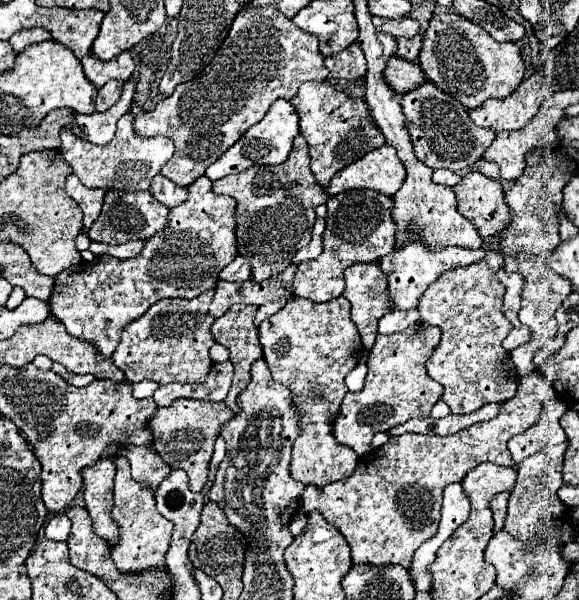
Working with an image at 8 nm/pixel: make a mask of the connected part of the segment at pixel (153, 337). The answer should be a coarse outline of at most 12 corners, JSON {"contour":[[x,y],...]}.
{"contour":[[213,292],[161,300],[111,356],[129,382],[205,382]]}

